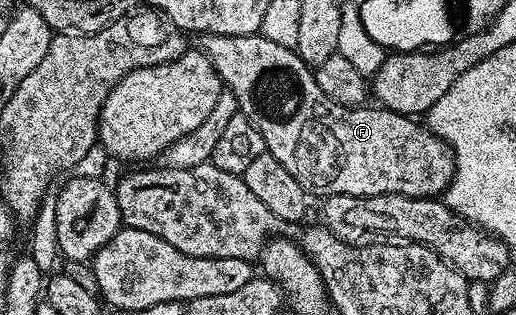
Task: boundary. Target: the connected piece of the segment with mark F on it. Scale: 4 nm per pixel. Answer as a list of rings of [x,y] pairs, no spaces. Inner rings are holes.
[[[204,33],[196,36],[196,46],[211,61],[211,65],[215,65],[215,69],[219,73],[222,84],[231,93],[235,93],[237,98],[237,109],[240,114],[247,117],[247,121],[251,121],[251,125],[255,125],[255,129],[259,129],[259,133],[265,142],[265,150],[268,154],[275,157],[275,161],[279,161],[279,165],[283,165],[283,169],[287,169],[287,173],[291,173],[291,177],[295,177],[295,181],[299,181],[299,185],[306,193],[313,191],[320,197],[328,197],[330,195],[350,195],[351,197],[379,197],[380,195],[406,195],[407,197],[415,197],[416,199],[427,199],[430,197],[440,196],[449,188],[449,182],[453,179],[453,150],[445,144],[445,142],[437,135],[429,130],[428,126],[421,127],[416,118],[400,115],[397,112],[389,111],[387,108],[374,105],[362,105],[360,107],[344,107],[335,101],[331,101],[327,97],[327,93],[323,93],[323,89],[319,89],[319,85],[315,81],[313,71],[308,63],[303,62],[297,56],[296,50],[291,47],[284,47],[275,41],[271,41],[263,34],[255,35],[206,35]]]

